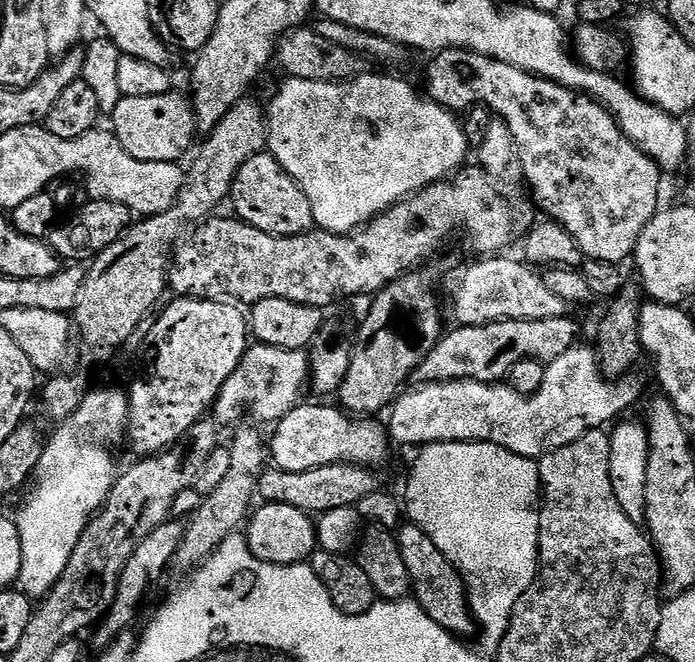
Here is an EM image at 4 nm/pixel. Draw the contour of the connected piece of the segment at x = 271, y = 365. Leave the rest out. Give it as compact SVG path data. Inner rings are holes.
M256 344L245 352L234 374L226 378L214 405L215 419L221 425L236 426L247 417L244 415L247 414L249 408L261 420L259 421L261 425L275 425L286 414L290 414L292 408L301 403L303 396L300 395L303 394L304 388L306 392L309 380L310 356L307 351L295 352Z

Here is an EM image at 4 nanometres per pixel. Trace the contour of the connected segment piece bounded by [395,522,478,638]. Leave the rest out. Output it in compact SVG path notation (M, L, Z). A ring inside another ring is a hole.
M411 522L401 523L395 533L395 538L402 550L402 562L406 562L406 570L410 570L411 595L416 603L422 606L422 610L426 610L426 614L430 614L430 618L434 622L438 622L438 626L442 626L442 630L446 630L454 637L468 638L472 631L477 631L478 625L474 619L474 609L468 605L468 587L464 585L459 567L452 564L450 558L446 558L446 554L442 554L442 550L438 550L438 546L434 546L434 538L430 538L430 534L426 534L426 530L422 530L422 526Z

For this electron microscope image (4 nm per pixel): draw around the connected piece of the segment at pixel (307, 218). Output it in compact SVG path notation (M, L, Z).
M267 150L250 158L250 162L238 170L236 180L232 183L230 204L236 207L235 215L239 219L275 236L297 236L311 232L316 223L314 210L310 210L310 198L306 198L302 186L298 186L298 182L294 182L294 178L282 170L282 166Z

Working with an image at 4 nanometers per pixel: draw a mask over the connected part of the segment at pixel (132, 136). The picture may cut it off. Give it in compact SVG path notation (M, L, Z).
M178 92L154 94L154 98L124 98L118 102L116 109L110 113L110 128L116 133L118 142L122 142L126 154L134 154L134 158L142 162L175 164L183 161L188 151L193 151L198 140L196 112L191 99L187 95L179 96Z

